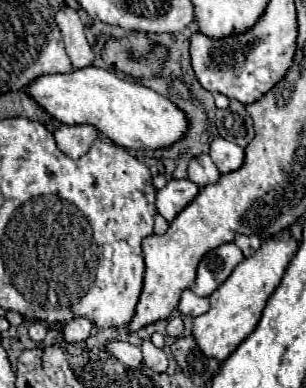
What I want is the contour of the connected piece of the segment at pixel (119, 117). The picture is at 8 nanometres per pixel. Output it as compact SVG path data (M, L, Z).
M86 66L68 74L38 76L24 88L24 92L58 122L92 124L114 144L124 148L164 148L178 142L188 128L184 112L180 112L168 98L96 66Z

